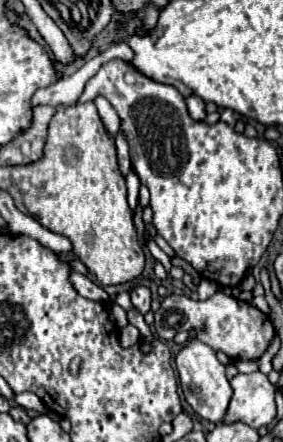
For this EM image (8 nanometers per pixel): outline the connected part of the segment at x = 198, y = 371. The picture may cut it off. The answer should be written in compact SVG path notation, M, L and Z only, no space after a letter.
M190 341L176 357L176 369L180 373L180 383L190 407L206 421L220 423L226 415L228 403L232 399L232 387L224 375L224 365L216 359L216 351L200 341Z

